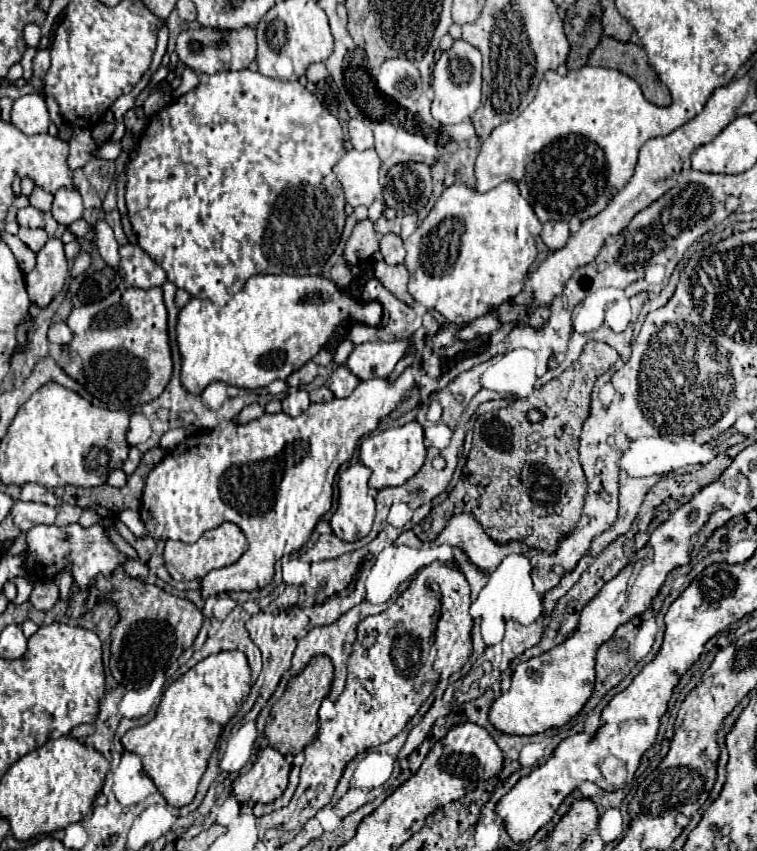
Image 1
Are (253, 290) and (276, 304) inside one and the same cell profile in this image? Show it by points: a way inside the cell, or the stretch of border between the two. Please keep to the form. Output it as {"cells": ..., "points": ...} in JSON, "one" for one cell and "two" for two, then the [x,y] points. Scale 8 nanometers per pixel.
{"cells":"one","points":[[264,298]]}

